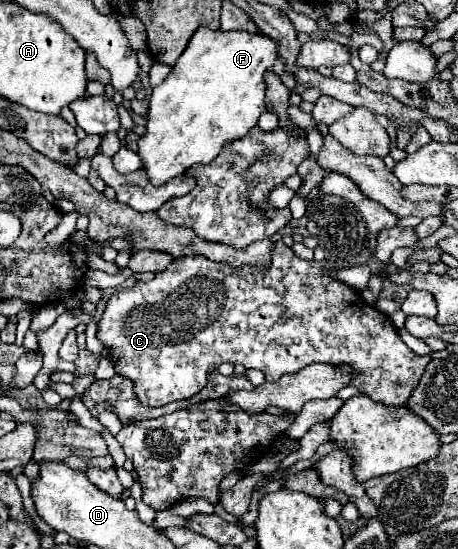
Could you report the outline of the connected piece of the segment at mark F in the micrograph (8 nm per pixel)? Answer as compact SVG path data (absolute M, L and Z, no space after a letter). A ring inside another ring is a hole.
M201 26L169 76L153 88L147 132L139 138L137 150L147 180L161 186L193 164L209 164L227 142L243 138L265 112L263 74L275 58L275 42L263 34L213 32Z

